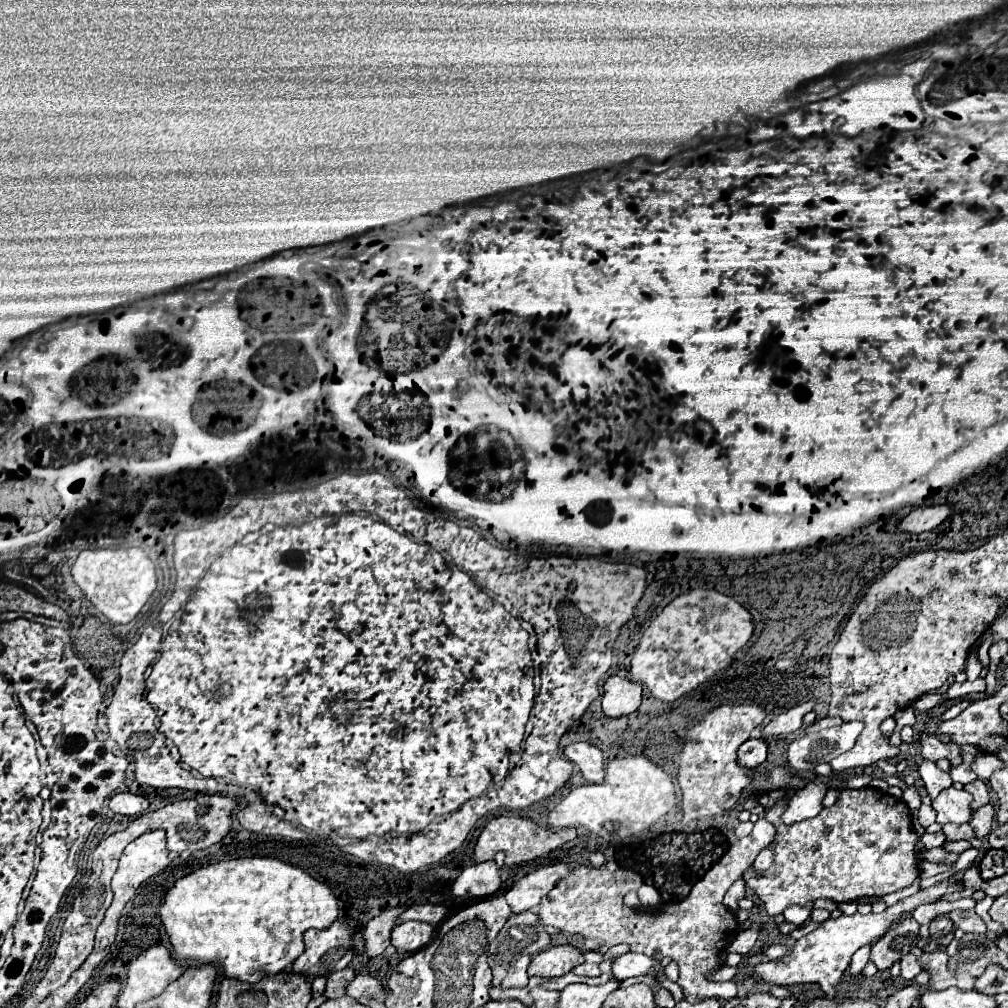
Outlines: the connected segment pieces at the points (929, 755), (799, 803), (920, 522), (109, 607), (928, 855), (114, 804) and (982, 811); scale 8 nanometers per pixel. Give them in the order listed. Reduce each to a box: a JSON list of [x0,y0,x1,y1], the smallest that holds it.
[[920,734,961,766],[781,778,829,824],[899,506,951,534],[71,548,157,624],[924,847,959,863],[109,794,149,816],[971,804,995,838]]

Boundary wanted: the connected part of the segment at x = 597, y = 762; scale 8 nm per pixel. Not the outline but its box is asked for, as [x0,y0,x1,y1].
[563,742,605,784]

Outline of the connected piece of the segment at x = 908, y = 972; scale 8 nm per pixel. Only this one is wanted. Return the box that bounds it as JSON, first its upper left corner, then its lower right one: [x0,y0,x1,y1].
[901,952,923,980]

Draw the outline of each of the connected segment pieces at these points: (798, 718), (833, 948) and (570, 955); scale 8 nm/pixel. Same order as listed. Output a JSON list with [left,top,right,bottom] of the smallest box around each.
[[761,700,813,738],[753,880,963,998],[527,946,583,978]]

